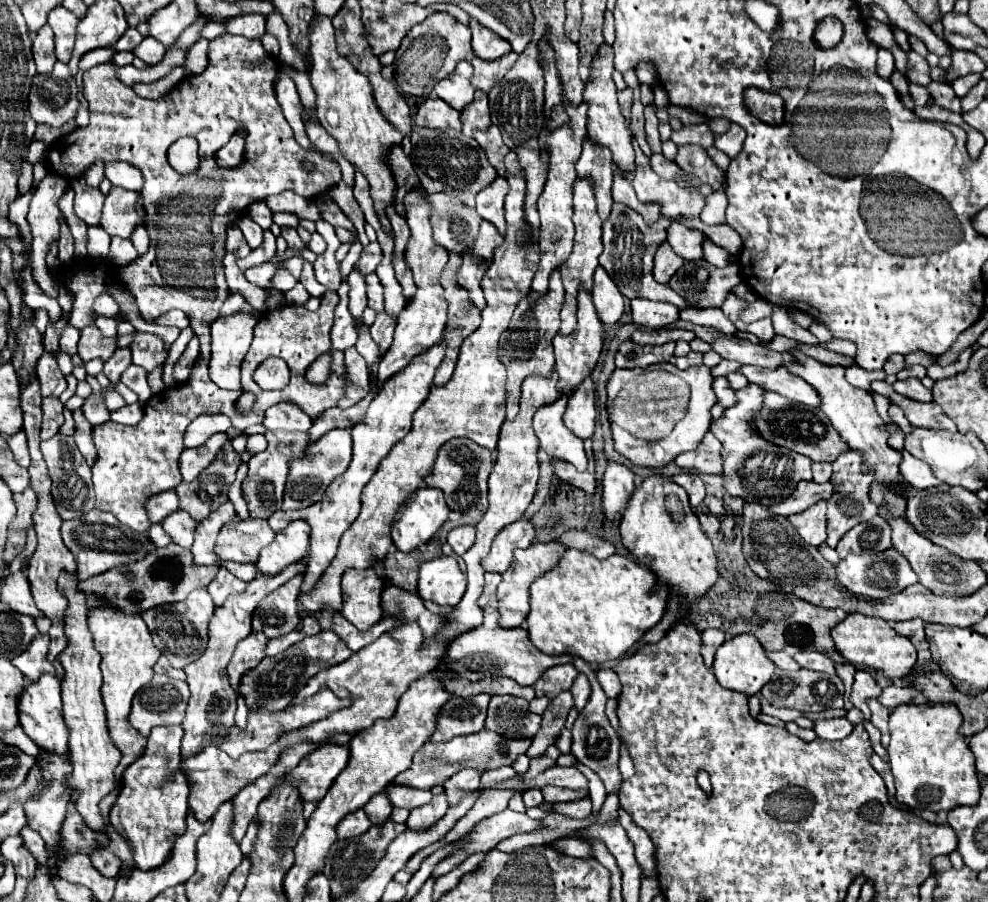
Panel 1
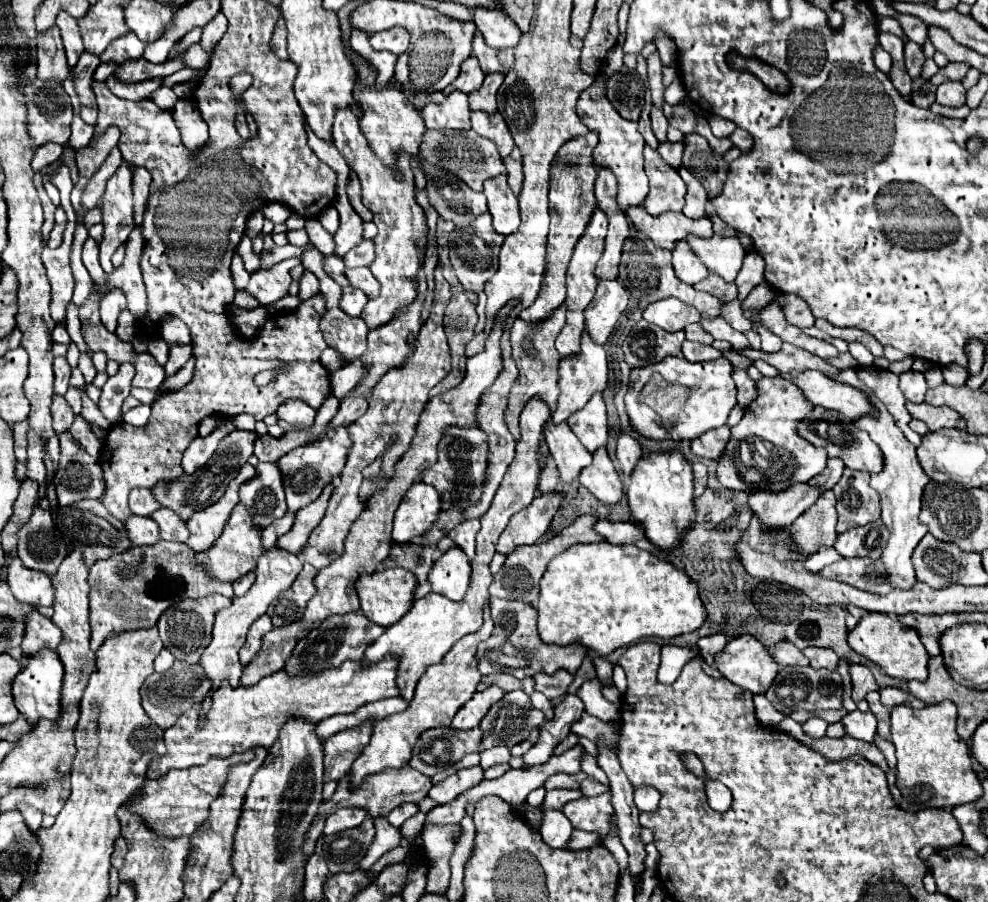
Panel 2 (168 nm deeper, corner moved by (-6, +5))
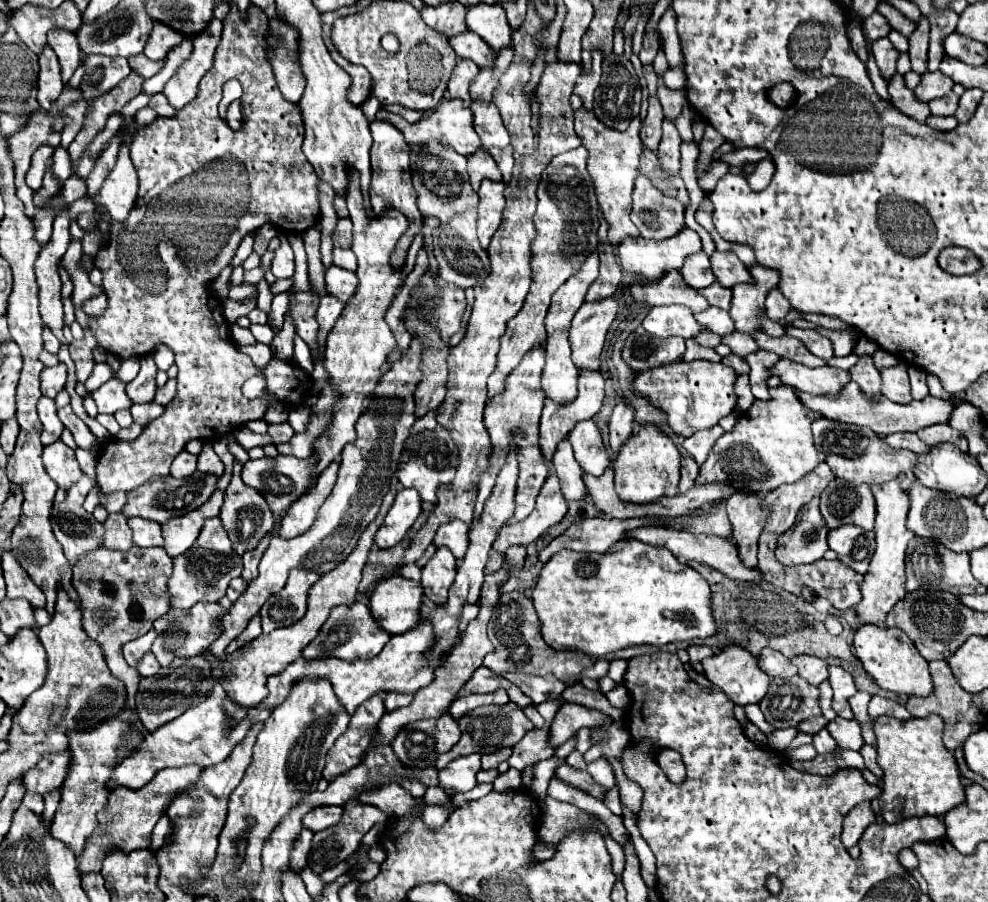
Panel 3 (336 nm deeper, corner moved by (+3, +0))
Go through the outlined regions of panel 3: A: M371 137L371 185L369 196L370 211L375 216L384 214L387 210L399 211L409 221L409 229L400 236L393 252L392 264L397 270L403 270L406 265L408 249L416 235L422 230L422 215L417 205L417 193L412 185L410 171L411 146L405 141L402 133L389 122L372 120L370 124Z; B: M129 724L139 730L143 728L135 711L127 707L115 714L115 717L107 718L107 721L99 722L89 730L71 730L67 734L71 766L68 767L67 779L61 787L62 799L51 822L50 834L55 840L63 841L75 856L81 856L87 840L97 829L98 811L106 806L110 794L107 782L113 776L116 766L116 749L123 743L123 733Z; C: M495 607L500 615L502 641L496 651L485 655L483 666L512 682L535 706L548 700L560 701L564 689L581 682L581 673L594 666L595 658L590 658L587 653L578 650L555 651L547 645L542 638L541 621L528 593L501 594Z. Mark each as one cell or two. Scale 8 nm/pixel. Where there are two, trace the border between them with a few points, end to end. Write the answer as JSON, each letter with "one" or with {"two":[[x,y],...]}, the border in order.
{"A":"one","B":"one","C":{"two":[[500,674],[520,672],[545,675],[551,673],[566,686]]}}

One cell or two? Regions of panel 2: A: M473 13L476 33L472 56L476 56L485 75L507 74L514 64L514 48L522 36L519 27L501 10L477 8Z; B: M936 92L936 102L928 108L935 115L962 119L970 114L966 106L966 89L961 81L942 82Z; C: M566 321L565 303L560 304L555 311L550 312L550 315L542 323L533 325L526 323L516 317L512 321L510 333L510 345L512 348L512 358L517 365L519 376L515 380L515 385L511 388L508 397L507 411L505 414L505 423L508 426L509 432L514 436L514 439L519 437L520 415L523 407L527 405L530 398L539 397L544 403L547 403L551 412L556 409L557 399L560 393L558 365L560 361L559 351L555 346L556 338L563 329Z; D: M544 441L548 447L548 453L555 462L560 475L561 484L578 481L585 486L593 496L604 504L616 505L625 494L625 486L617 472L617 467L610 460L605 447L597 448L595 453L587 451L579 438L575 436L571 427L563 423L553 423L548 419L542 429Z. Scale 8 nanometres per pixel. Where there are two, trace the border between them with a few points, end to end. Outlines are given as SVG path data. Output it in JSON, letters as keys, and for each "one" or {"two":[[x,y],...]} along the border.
{"A":{"two":[[476,31],[482,36],[483,41],[491,47],[511,47],[513,49]]},"B":{"two":[[936,100],[938,103],[947,106],[965,105]]},"C":"one","D":{"two":[[592,453],[591,462],[578,474],[576,480]]}}

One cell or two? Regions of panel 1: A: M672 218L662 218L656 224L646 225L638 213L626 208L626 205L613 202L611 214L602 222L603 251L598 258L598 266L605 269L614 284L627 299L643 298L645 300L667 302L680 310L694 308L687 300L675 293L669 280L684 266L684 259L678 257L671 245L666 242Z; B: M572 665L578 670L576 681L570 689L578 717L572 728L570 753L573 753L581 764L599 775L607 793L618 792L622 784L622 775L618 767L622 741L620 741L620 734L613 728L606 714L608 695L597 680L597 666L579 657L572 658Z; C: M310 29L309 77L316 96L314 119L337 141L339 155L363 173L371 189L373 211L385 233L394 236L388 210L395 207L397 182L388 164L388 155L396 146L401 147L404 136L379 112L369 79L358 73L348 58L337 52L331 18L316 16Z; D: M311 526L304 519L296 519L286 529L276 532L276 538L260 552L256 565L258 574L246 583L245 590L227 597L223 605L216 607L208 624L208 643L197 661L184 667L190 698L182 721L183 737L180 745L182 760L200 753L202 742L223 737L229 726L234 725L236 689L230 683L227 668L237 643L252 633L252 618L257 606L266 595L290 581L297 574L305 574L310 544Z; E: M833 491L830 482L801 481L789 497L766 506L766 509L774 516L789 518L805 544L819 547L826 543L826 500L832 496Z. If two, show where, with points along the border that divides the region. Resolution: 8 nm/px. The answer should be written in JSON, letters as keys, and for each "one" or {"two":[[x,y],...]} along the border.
{"A":{"two":[[665,243],[657,249],[653,257],[652,276],[658,282],[667,284]]},"B":{"two":[[578,673],[581,672],[586,677],[590,686],[588,700],[578,712]]},"C":"one","D":{"two":[[305,558],[293,561],[276,574],[257,575]]},"E":{"two":[[825,500],[818,500],[803,511],[788,517]]}}

